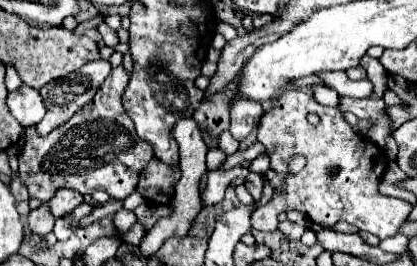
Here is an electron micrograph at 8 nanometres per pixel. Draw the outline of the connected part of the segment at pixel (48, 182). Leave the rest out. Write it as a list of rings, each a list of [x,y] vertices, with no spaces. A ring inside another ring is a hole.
[[[123,66],[113,68],[95,98],[47,136],[39,136],[35,126],[25,128],[27,142],[19,152],[19,176],[31,198],[49,202],[59,188],[71,188],[81,194],[105,190],[115,200],[123,200],[135,192],[139,172],[153,158],[153,148],[137,136],[131,118],[121,106],[121,94],[129,78]]]

